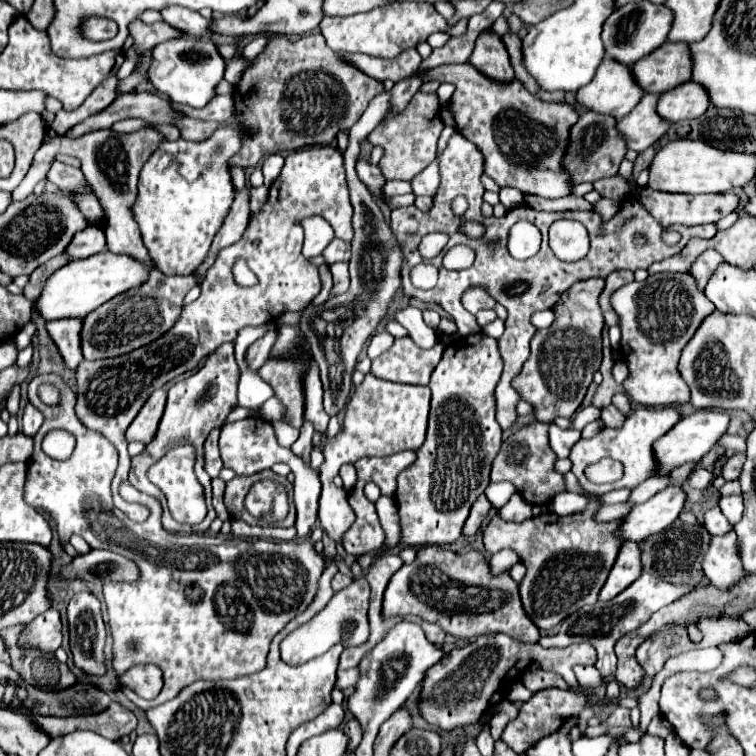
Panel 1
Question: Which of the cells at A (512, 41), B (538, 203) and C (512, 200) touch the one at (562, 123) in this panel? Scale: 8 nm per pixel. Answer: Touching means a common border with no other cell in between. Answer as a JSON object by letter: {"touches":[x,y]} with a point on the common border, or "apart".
{"A":{"touches":[534,94]},"B":{"touches":[547,198]},"C":{"touches":[515,188]}}

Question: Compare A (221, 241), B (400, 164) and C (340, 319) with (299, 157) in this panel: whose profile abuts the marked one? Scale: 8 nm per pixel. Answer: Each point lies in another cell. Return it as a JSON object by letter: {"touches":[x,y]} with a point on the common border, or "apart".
{"A":{"touches":[227,246]},"B":"apart","C":{"touches":[349,194]}}

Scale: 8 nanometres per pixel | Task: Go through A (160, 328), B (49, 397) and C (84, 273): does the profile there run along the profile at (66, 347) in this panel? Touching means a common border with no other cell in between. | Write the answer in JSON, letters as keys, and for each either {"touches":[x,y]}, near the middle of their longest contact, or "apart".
{"A":{"touches":[80,339]},"B":"apart","C":{"touches":[65,317]}}

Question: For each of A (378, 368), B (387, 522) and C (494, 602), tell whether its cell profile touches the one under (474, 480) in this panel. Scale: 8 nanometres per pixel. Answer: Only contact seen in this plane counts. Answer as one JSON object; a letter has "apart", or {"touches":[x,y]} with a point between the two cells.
{"A":{"touches":[435,366]},"B":{"touches":[399,520]},"C":{"touches":[432,544]}}

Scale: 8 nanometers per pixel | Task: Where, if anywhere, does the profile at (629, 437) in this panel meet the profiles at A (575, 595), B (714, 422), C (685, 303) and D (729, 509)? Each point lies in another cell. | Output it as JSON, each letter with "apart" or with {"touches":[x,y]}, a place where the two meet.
{"A":{"touches":[581,485]},"B":{"touches":[659,438]},"C":{"touches":[659,407]},"D":"apart"}

